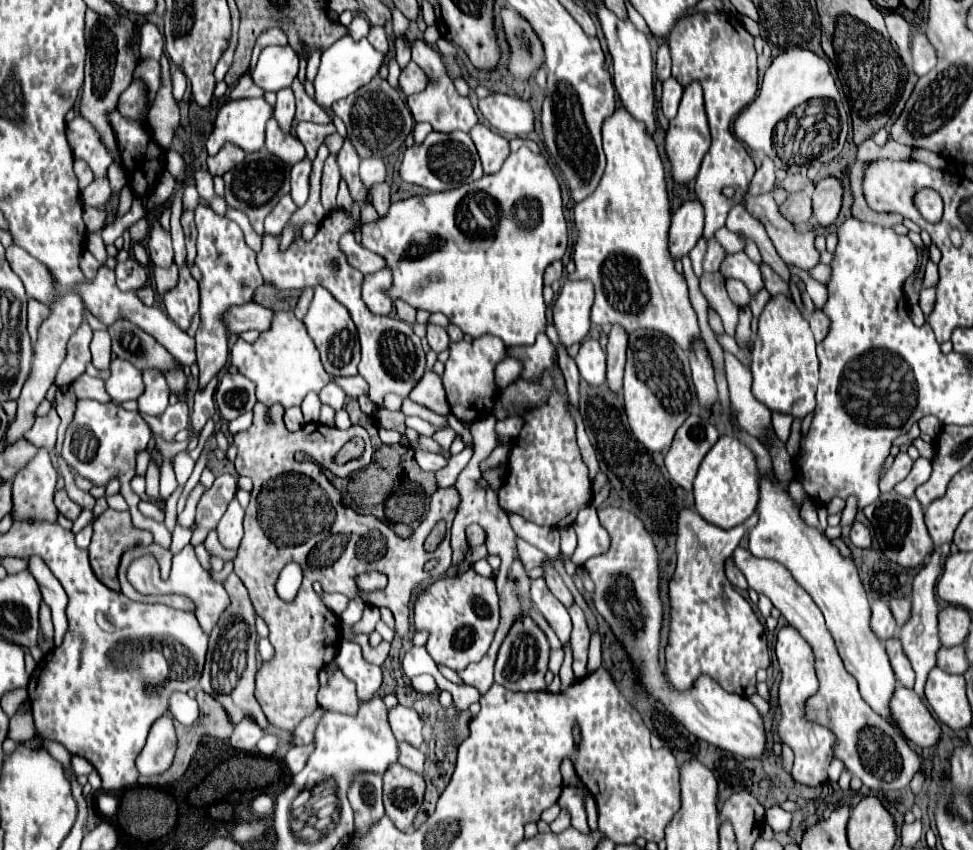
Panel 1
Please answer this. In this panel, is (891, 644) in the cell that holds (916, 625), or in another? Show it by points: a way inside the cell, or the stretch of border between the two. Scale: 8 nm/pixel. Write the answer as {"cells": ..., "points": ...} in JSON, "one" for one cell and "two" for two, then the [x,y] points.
{"cells":"two","points":[[895,637],[900,641],[904,655],[908,656],[908,661],[911,663],[912,669],[916,674],[913,689]]}

